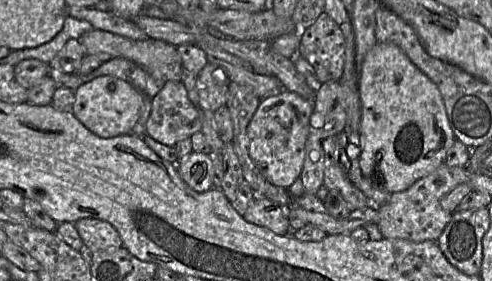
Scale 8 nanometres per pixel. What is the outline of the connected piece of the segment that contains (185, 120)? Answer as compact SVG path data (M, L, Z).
M168 81L151 99L151 112L144 134L169 146L201 132L199 113L182 81Z

